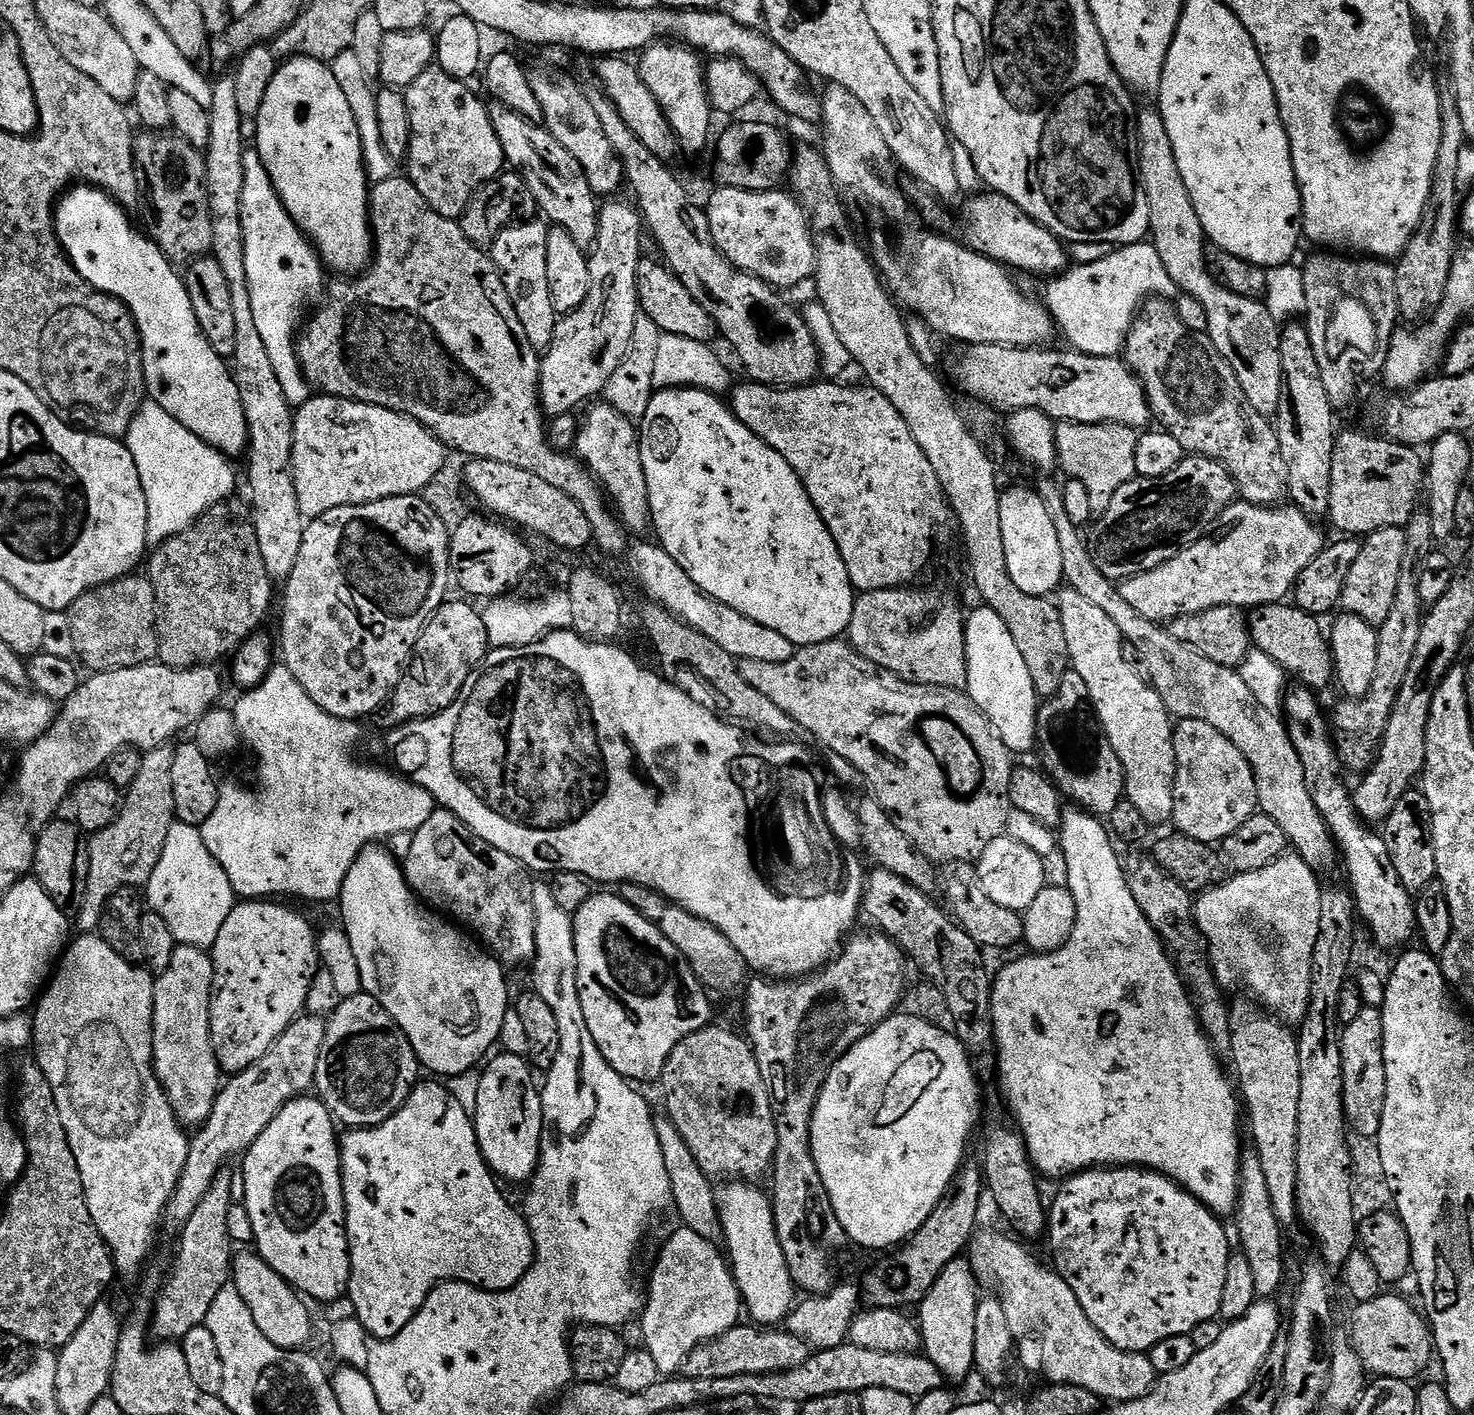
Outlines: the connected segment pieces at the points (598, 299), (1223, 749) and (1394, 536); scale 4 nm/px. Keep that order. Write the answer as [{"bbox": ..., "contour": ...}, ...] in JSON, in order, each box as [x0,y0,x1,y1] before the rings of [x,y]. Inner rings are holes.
[{"bbox":[540,198,646,418],"contour":[[[620,198],[609,199],[600,210],[596,246],[588,257],[590,294],[586,296],[586,302],[582,302],[582,306],[557,319],[554,338],[540,361],[540,407],[552,418],[575,413],[579,404],[587,405],[603,393],[614,370],[622,366],[626,354],[632,348],[630,338],[634,338],[634,322],[642,314],[638,298],[638,262],[642,259],[640,243],[644,236],[646,240],[646,225],[635,203],[627,204],[624,200],[616,199]]]},{"bbox":[1171,720,1257,845],"contour":[[[1180,720],[1172,729],[1174,742],[1174,758],[1176,759],[1176,773],[1174,774],[1174,806],[1171,823],[1176,824],[1175,831],[1182,836],[1189,836],[1203,844],[1219,845],[1242,822],[1257,815],[1256,779],[1252,773],[1250,762],[1228,738],[1218,734],[1214,726],[1201,720]]]},{"bbox":[1339,528,1405,626],"contour":[[[1383,528],[1363,537],[1358,558],[1354,558],[1350,574],[1346,574],[1346,586],[1342,586],[1339,607],[1373,626],[1386,622],[1392,605],[1392,592],[1398,590],[1398,570],[1405,550],[1403,528]]]}]

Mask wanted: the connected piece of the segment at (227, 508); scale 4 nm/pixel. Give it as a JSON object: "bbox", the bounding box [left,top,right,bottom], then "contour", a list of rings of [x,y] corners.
{"bbox":[146,498,274,669],"contour":[[[237,498],[223,500],[204,512],[184,532],[170,537],[155,549],[146,575],[156,591],[158,631],[160,634],[159,663],[174,669],[212,666],[223,656],[231,657],[243,642],[261,626],[272,608],[274,581],[262,562],[258,534],[254,530],[252,510]]]}

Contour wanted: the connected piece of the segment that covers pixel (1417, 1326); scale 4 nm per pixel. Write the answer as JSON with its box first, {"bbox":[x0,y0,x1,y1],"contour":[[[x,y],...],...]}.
{"bbox":[1350,1294,1434,1382],"contour":[[[1382,1294],[1370,1302],[1356,1304],[1353,1309],[1350,1343],[1364,1363],[1365,1373],[1376,1378],[1389,1376],[1412,1382],[1431,1360],[1433,1363],[1434,1341],[1428,1321],[1402,1297]]]}

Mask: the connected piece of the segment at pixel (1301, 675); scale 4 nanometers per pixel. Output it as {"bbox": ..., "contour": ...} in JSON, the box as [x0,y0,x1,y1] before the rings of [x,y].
{"bbox":[1247,602,1334,690],"contour":[[[1292,602],[1264,604],[1261,608],[1251,609],[1247,617],[1248,634],[1255,651],[1270,654],[1274,662],[1283,668],[1289,677],[1297,676],[1303,687],[1321,690],[1334,680],[1332,650],[1326,639],[1326,632],[1320,629],[1321,621],[1306,614]]]}

